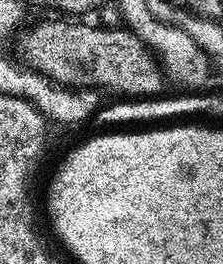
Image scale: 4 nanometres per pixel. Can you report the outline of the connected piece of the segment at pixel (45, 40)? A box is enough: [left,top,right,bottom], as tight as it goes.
[19,16,165,100]

